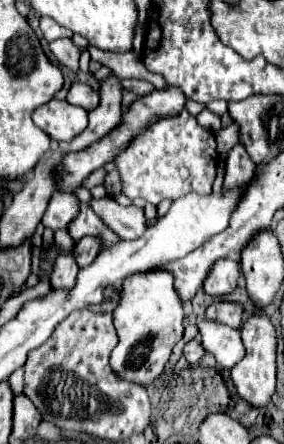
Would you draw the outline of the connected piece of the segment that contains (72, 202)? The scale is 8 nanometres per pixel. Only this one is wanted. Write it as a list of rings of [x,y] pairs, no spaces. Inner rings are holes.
[[[58,191],[52,195],[48,209],[42,217],[42,223],[54,231],[58,229],[68,229],[68,225],[76,219],[76,215],[80,213],[80,201],[74,193],[64,193]]]

